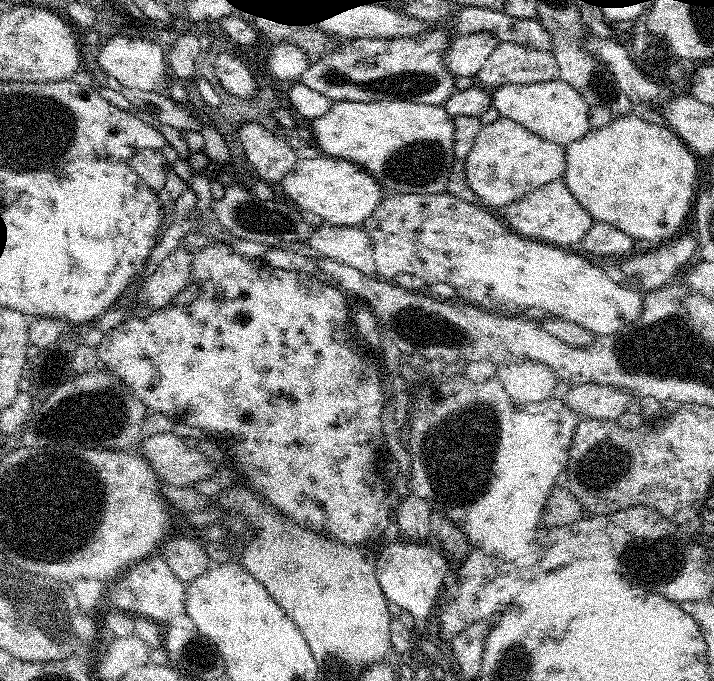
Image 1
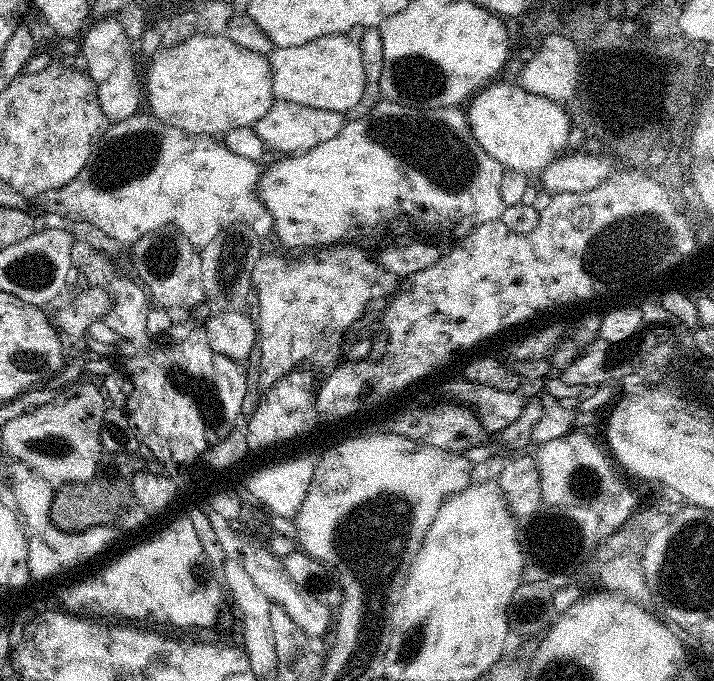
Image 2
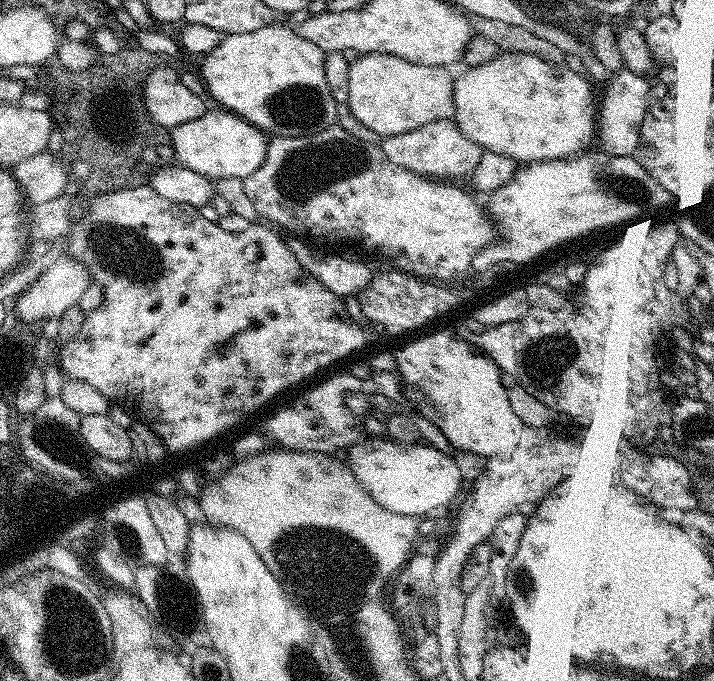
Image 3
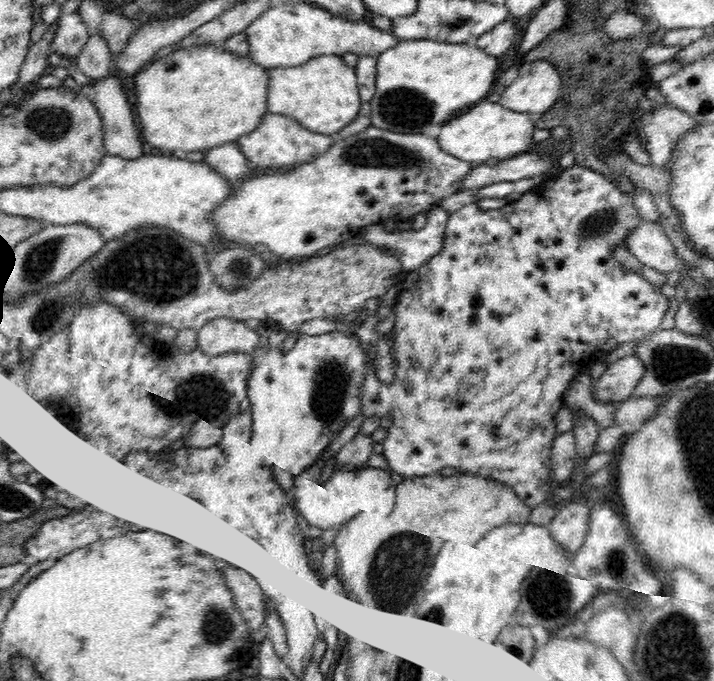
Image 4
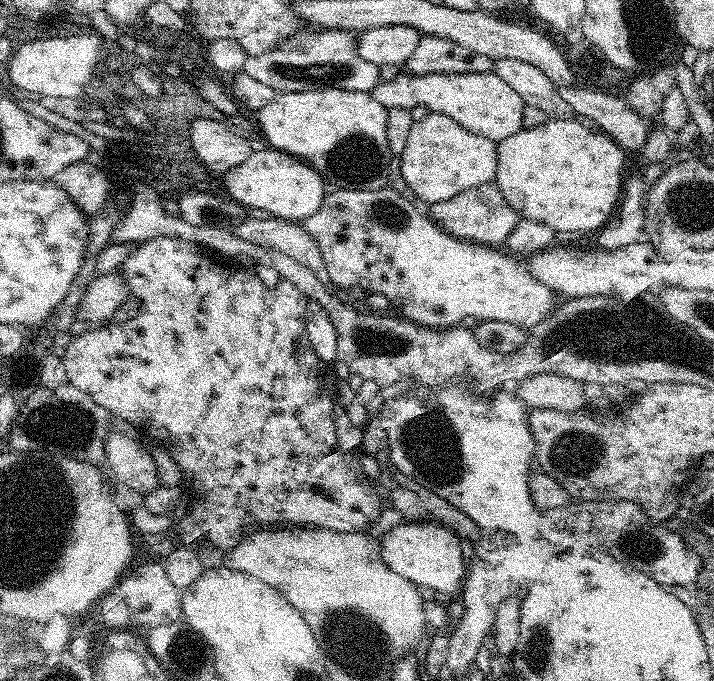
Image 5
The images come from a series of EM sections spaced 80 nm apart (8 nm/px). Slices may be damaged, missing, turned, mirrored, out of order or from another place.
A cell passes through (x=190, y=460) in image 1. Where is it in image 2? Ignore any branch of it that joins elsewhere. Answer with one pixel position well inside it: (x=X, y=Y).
(x=617, y=323)

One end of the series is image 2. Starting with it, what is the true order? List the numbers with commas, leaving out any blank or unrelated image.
2, 3, 4, 5, 1

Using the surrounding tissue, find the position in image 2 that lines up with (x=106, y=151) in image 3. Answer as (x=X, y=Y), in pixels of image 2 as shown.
(x=631, y=135)

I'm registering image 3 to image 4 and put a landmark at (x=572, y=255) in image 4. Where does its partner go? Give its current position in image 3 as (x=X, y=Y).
(x=157, y=284)

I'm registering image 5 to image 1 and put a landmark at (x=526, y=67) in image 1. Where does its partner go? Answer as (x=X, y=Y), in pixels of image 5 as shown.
(x=460, y=58)

